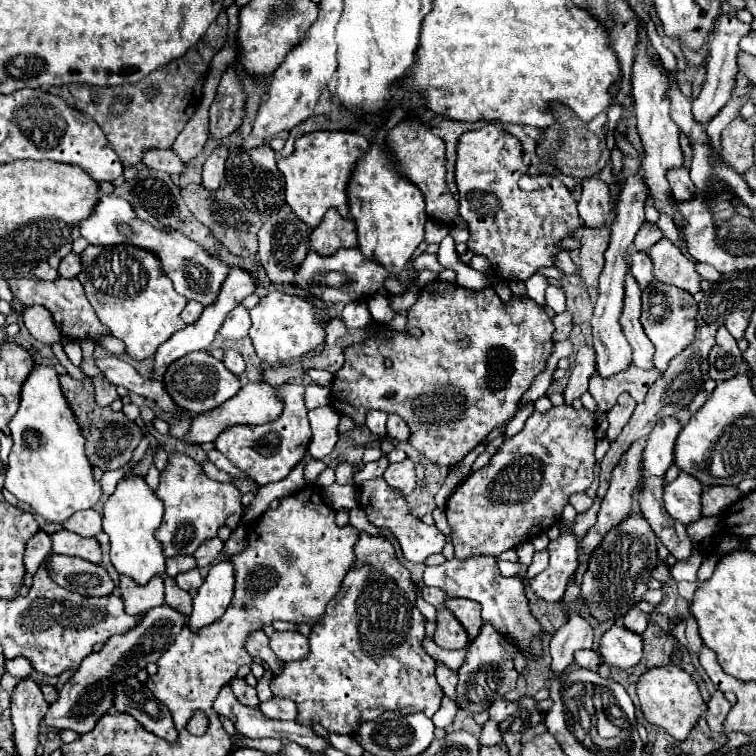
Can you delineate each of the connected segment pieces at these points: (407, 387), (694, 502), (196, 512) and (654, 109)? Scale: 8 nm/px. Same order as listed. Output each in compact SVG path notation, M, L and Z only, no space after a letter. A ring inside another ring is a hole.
M434 282L434 284L428 284L418 302L414 306L408 308L406 312L406 318L408 318L408 324L406 326L412 326L412 328L418 328L422 334L420 338L414 338L412 334L408 332L396 332L392 328L388 328L386 324L378 324L374 322L372 326L368 326L370 334L366 336L366 342L360 342L358 346L350 346L350 348L344 348L344 366L336 372L334 380L332 380L332 394L330 394L330 406L342 414L342 416L348 416L354 420L354 428L362 428L364 426L364 420L366 420L366 412L368 410L382 410L386 414L398 414L410 428L410 444L420 452L424 454L430 462L436 462L436 464L444 464L444 466L454 466L456 462L460 462L470 450L474 450L476 444L480 444L488 434L490 430L494 430L496 426L500 424L506 424L514 418L516 414L516 408L518 408L518 402L520 402L520 396L530 388L530 384L534 382L534 378L544 372L546 368L546 360L548 356L552 354L552 332L554 332L554 324L552 320L548 318L548 314L530 298L514 298L510 304L504 304L496 292L492 288L486 288L484 292L472 292L468 288L460 288L458 284L450 284L450 282ZM460 336L466 336L470 338L470 344L468 346L460 346L458 344L458 338Z
M680 472L678 478L664 486L664 506L668 514L682 524L690 524L698 520L700 514L700 496L702 496L702 484L688 476L686 472Z
M172 454L166 470L160 476L156 496L164 504L164 518L156 538L164 544L164 556L172 558L178 554L194 554L204 540L216 536L218 528L230 514L242 510L240 490L232 482L216 482L204 476L198 462L186 454Z
M646 44L636 46L636 60L632 68L632 98L634 98L634 116L636 128L642 140L642 180L648 188L650 204L662 214L668 214L678 228L684 228L684 218L680 216L678 204L670 194L670 184L666 180L666 172L672 168L680 168L684 164L684 154L680 150L680 128L670 118L670 98L668 98L668 80L666 74L648 62Z

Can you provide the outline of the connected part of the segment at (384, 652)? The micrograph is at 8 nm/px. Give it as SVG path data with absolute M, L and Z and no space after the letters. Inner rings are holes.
M360 532L354 550L356 564L346 574L338 596L326 606L322 620L312 628L310 654L304 660L284 664L284 670L270 682L272 694L296 702L298 724L310 726L312 722L318 722L334 734L354 734L356 728L360 728L358 724L376 720L386 710L402 714L422 712L432 718L440 708L444 694L434 676L436 662L422 648L426 618L416 608L416 586L410 572L398 562L396 550L388 538Z

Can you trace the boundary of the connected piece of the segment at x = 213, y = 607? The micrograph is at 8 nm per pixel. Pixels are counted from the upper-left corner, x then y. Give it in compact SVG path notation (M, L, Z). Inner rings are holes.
M228 560L214 564L192 600L192 612L188 616L188 628L196 634L204 626L216 622L228 608L234 594L234 568Z

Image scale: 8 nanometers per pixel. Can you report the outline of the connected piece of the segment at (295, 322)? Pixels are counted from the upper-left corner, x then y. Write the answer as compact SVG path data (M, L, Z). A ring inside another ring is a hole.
M272 290L268 296L260 298L260 302L250 310L250 318L250 338L254 342L256 354L268 364L302 358L304 354L312 352L318 344L324 344L324 330L316 322L314 308L306 298Z

